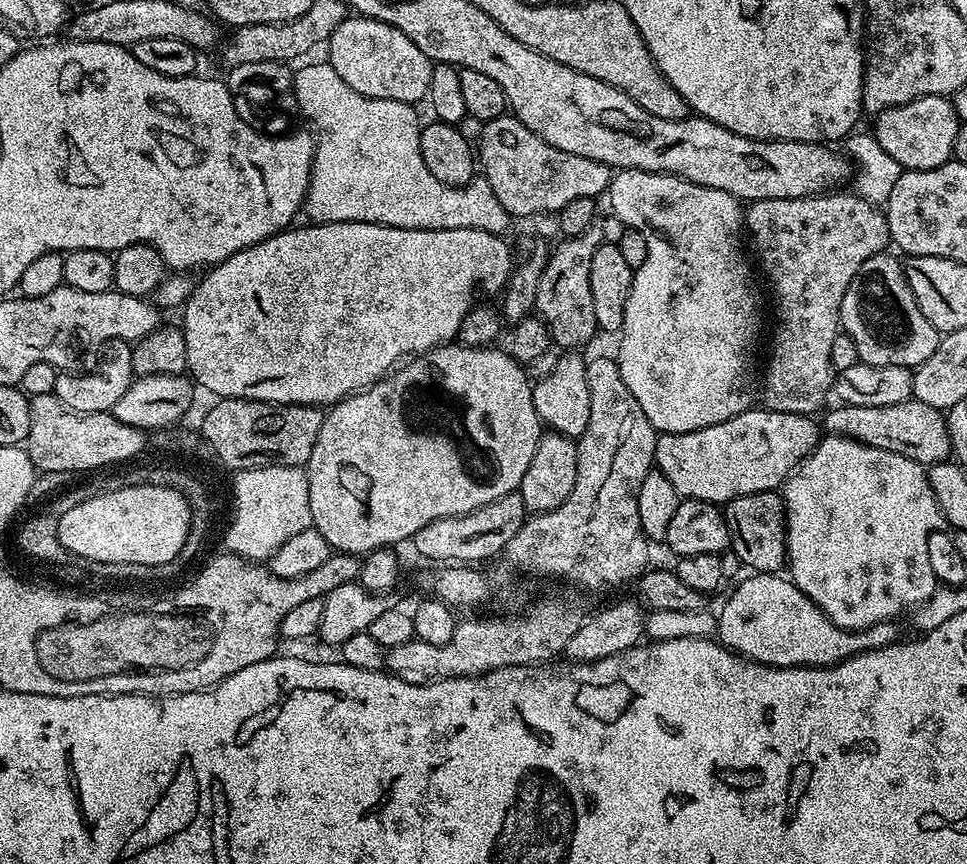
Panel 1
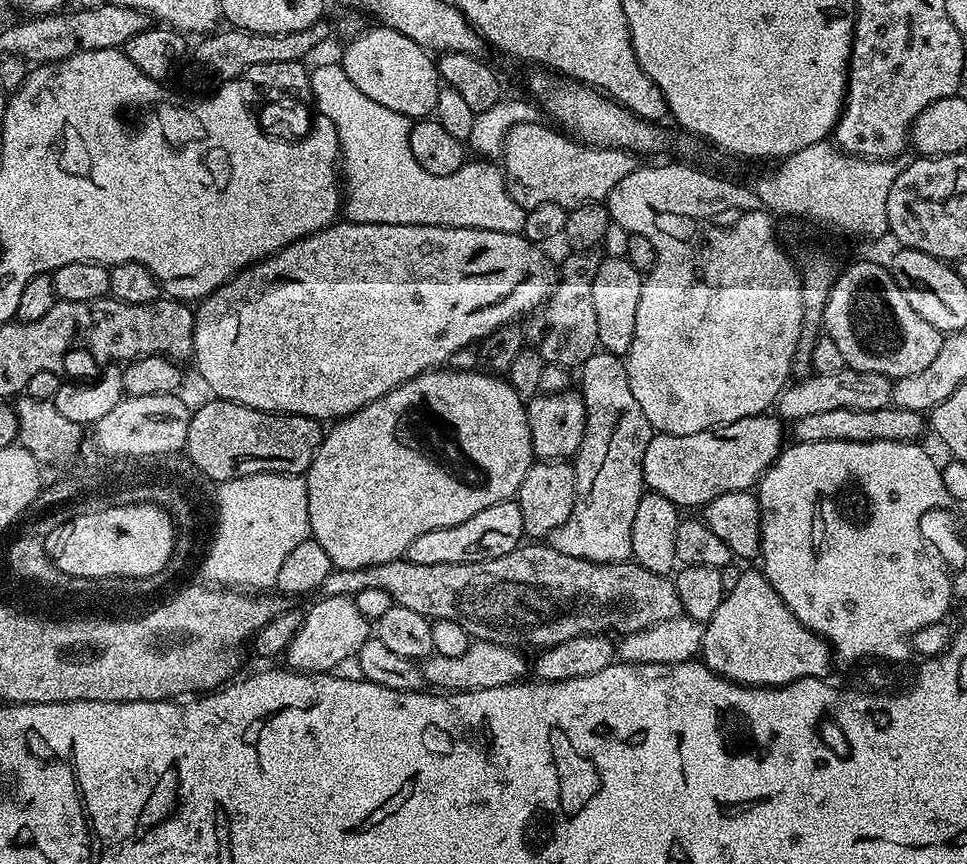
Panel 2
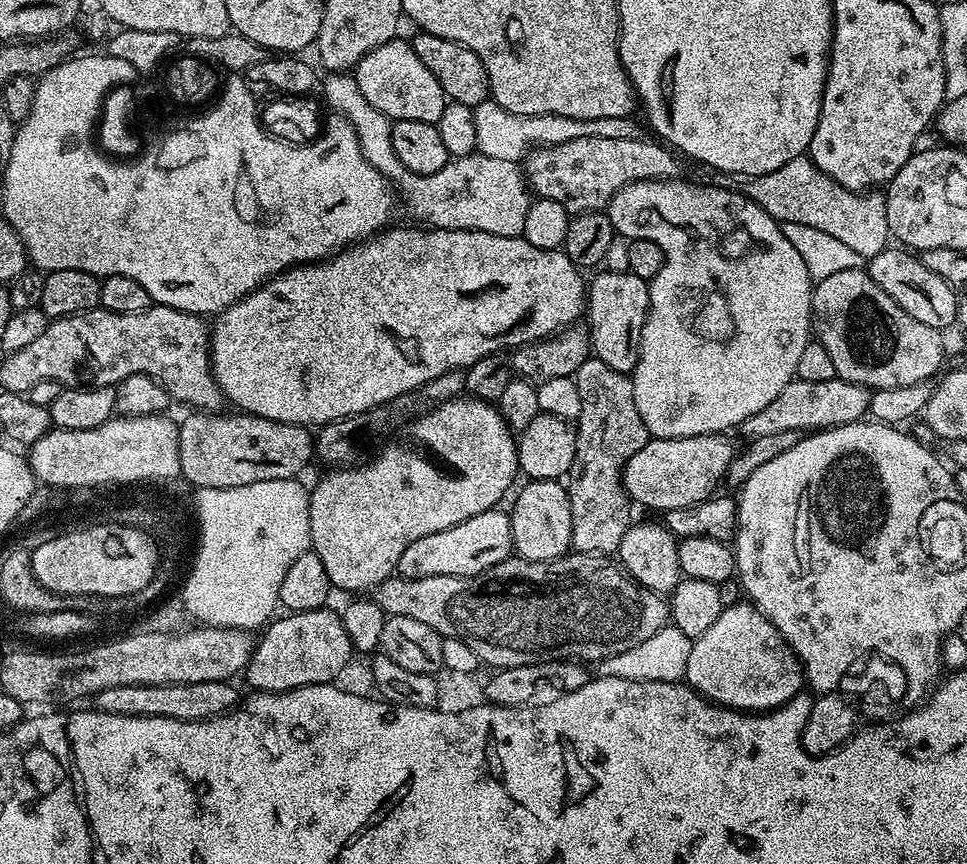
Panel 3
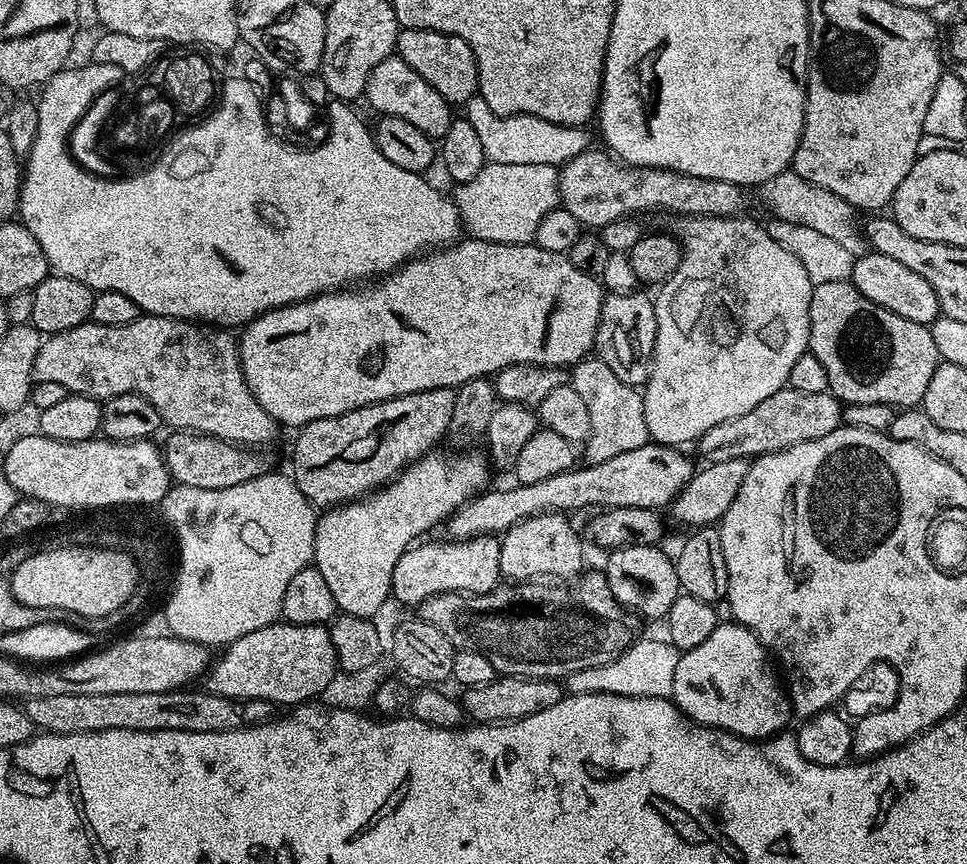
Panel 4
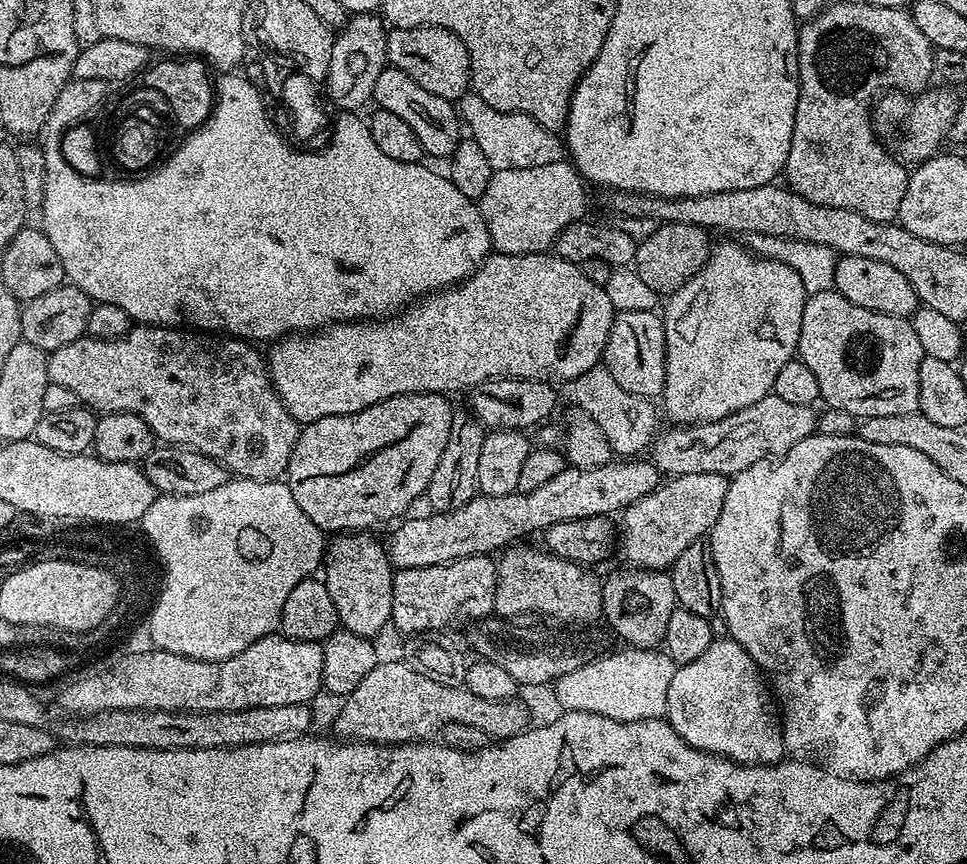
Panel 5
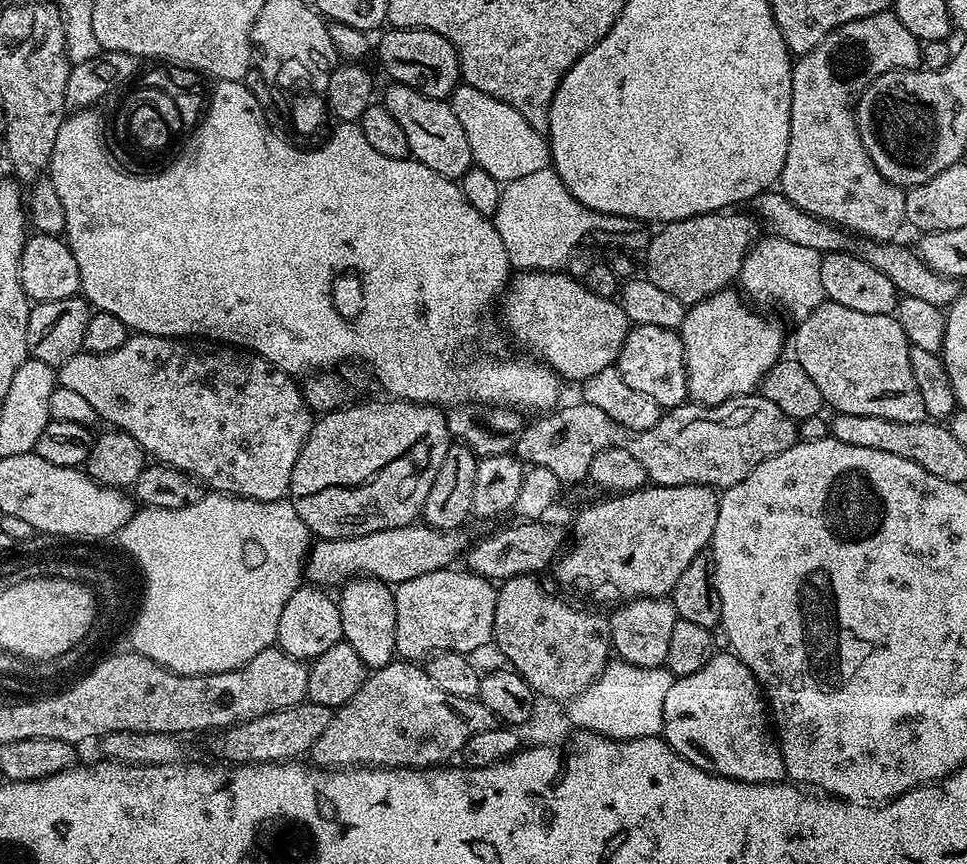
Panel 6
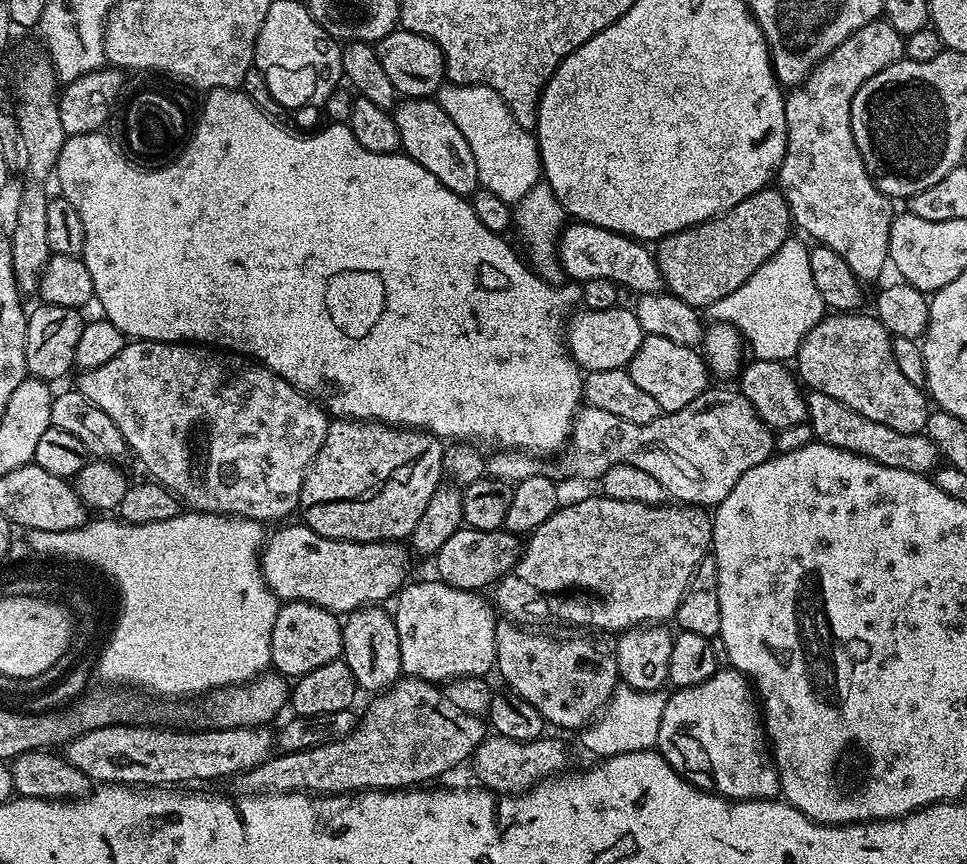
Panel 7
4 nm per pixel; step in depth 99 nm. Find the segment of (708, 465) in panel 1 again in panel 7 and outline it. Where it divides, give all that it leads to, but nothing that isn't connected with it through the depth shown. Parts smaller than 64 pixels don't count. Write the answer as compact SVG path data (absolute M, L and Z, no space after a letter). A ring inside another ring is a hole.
M297 522L267 537L260 553L260 572L281 602L301 600L347 614L384 602L380 600L391 601L409 579L408 556L409 549L400 542L331 540Z

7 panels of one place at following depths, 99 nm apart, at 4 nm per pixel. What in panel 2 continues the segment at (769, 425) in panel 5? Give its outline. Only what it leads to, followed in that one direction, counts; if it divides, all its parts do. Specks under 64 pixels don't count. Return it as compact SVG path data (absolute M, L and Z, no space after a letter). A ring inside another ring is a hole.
M845 370L825 376L812 374L808 378L802 384L789 383L780 393L774 408L781 421L791 422L806 414L818 414L818 410L882 410L892 403L894 380L890 376Z

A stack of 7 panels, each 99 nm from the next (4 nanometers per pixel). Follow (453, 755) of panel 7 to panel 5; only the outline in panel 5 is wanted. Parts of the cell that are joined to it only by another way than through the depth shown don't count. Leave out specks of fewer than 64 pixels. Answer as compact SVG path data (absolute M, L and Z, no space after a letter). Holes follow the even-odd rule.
M381 659L374 666L362 682L355 686L352 693L344 697L341 714L334 725L335 731L345 736L345 741L359 742L364 746L395 746L409 742L428 742L432 736L441 731L444 725L462 722L466 726L474 726L482 730L493 741L514 738L514 734L525 731L529 727L528 708L520 698L510 700L491 700L481 698L479 694L470 694L470 690L463 686L442 686L442 682L434 682L434 678L426 678L426 674L418 674L403 659Z

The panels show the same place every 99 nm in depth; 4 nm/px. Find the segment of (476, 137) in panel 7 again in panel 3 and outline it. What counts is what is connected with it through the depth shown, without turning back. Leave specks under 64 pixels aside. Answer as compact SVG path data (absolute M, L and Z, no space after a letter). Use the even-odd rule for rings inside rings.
M490 98L483 100L477 108L473 108L472 113L474 114L474 134L478 138L476 152L486 158L506 158L520 162L534 148L549 148L562 142L574 142L574 138L634 138L635 140L643 140L646 136L642 124L642 129L640 129L639 122L632 116L579 120L578 118L562 118L558 114L538 116L510 114L510 110L502 110L502 106L498 106Z

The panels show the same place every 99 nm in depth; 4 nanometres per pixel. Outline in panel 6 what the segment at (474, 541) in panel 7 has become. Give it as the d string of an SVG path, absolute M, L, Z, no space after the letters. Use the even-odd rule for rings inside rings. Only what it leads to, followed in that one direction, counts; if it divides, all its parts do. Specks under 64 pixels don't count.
M515 522L509 528L500 528L467 549L467 571L477 572L493 582L503 582L515 576L540 574L544 567L551 565L561 555L566 544L566 532L558 525L548 522Z

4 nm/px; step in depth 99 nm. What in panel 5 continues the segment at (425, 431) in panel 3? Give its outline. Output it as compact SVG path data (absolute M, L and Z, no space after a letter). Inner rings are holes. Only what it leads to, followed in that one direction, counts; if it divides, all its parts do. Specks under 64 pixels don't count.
M340 534L336 540L327 545L326 569L328 573L322 576L326 590L330 590L330 598L334 598L334 610L337 621L346 631L352 631L356 635L376 638L376 635L385 627L389 627L392 619L392 577L393 565L388 558L388 549L383 543L372 537L372 534Z

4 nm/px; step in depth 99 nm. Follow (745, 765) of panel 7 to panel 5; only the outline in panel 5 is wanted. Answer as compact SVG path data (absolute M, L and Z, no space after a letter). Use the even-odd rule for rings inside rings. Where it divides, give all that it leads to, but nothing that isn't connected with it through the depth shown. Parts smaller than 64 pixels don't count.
M731 638L713 639L712 644L706 646L706 651L699 658L694 658L694 662L677 667L674 678L670 678L670 690L666 694L666 719L669 726L690 746L694 746L703 752L712 752L716 756L724 756L728 760L733 760L736 764L779 764L786 756L782 720L778 715L773 693L766 683L765 673L760 671L760 667L756 665L754 658L750 658L750 654L746 654L746 650L742 650L740 643Z

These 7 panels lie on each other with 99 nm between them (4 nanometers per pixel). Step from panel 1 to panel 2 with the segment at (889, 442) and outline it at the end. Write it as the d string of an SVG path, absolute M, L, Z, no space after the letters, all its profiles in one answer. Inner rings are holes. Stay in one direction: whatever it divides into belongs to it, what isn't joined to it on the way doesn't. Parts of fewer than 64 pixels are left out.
M891 406L883 408L882 410L818 410L818 414L806 414L802 418L791 421L790 424L790 436L797 444L813 444L814 442L846 442L847 444L863 444L865 446L876 446L881 442L912 442L908 440L916 440L923 434L925 428L926 432L926 420L923 415L914 410L902 410L901 408L893 408Z

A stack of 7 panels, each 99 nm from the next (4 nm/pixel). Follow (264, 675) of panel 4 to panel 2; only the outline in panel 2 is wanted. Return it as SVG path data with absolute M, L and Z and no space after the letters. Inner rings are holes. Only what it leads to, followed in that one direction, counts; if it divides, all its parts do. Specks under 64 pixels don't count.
M324 596L304 612L304 622L290 642L286 653L287 667L293 672L331 673L339 661L362 650L362 642L370 639L370 621L358 610L351 596Z

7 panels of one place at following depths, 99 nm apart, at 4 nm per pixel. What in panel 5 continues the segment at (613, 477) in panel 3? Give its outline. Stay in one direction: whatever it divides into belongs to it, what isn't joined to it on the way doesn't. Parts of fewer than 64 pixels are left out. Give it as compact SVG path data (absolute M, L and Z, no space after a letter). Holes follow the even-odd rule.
M597 366L586 370L586 374L582 374L578 379L571 381L572 396L575 403L582 410L586 410L586 414L590 414L590 418L594 418L594 422L598 422L598 426L602 430L602 434L606 434L606 442L610 442L613 453L620 458L636 458L641 455L643 450L651 449L657 435L656 428L656 412L658 416L658 408L656 408L651 399L638 394L630 394L630 390L622 390L622 386L618 386L618 382L614 382L614 374L610 374L610 370L603 366Z

